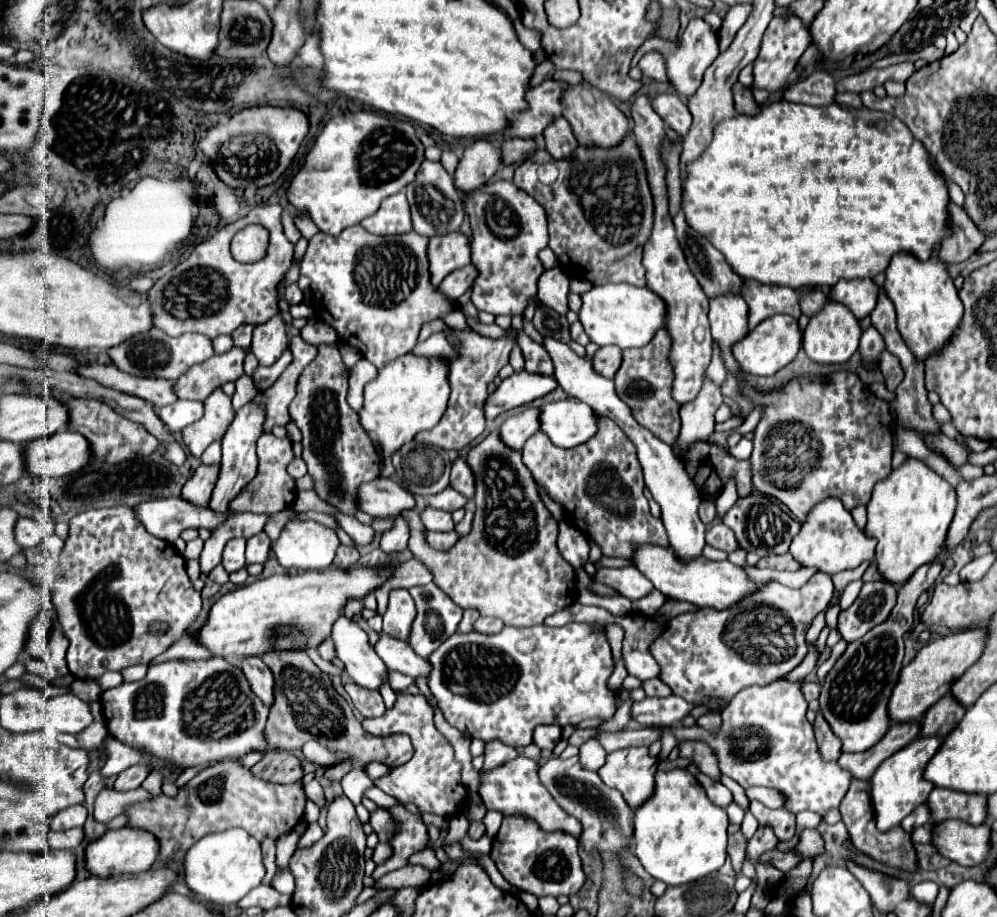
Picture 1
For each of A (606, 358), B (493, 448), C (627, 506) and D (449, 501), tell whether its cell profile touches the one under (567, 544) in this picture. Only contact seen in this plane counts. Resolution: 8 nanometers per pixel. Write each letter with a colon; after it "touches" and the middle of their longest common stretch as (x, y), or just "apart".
A: apart
B: touches (559, 551)
C: touches (576, 528)
D: apart

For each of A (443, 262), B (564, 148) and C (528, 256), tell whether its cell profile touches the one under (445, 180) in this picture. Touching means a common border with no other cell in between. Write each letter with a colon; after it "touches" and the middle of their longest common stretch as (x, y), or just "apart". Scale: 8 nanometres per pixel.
A: touches (444, 234)
B: apart
C: touches (463, 205)

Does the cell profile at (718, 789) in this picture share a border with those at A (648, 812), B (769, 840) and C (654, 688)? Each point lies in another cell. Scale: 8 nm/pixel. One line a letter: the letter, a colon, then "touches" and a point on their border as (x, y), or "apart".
A: touches (706, 794)
B: apart
C: apart

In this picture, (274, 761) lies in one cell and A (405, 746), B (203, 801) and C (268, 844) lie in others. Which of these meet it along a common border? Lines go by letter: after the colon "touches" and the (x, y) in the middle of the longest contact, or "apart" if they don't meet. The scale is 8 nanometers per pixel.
A: touches (285, 749)
B: touches (269, 781)
C: apart

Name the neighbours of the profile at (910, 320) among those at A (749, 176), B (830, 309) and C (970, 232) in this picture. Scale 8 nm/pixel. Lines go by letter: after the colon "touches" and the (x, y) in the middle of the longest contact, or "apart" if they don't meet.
A: touches (912, 255)
B: apart
C: touches (942, 258)

